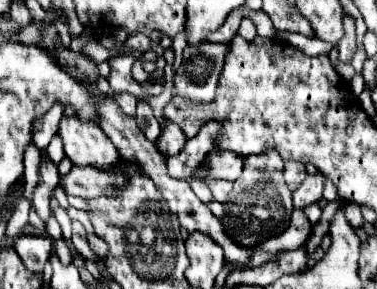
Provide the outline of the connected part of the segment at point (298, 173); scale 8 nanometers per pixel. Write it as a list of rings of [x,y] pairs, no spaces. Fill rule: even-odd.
[[[285,161],[285,171],[283,173],[285,173],[285,183],[291,191],[295,191],[303,183],[303,179],[307,177],[305,165],[301,161]]]

